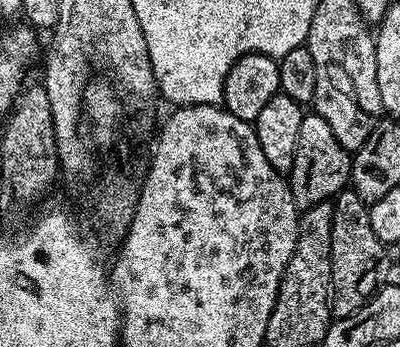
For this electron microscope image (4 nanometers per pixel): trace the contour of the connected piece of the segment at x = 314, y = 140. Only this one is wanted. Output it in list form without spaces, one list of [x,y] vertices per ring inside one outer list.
[[[315,113],[303,114],[300,121],[300,137],[296,137],[296,161],[288,172],[290,192],[294,204],[300,209],[320,205],[333,200],[350,183],[351,152],[344,150],[336,141],[331,126]]]

